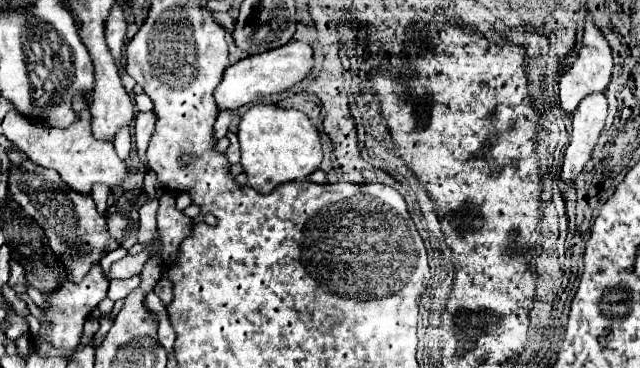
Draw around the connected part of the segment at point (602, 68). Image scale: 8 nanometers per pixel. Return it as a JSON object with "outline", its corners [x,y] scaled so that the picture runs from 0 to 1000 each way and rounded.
{"outline":[[[917,49],[917,60],[914,60],[914,92],[911,92],[911,125],[905,136],[905,158],[873,212],[873,283],[877,283],[877,293],[892,315],[898,304],[898,288],[905,288],[905,277],[911,266],[917,266],[917,255],[945,250],[948,234],[952,234],[952,223],[955,223],[955,185],[958,185],[955,130],[948,120],[948,109],[942,103],[942,92],[933,82],[933,71],[923,60],[923,49]]]}

